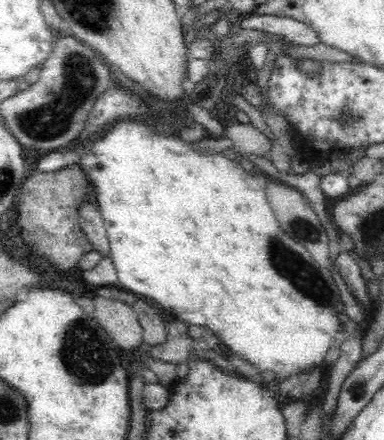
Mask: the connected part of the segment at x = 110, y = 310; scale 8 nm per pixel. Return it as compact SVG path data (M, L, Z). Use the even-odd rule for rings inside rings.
M100 296L93 298L93 305L95 314L92 318L106 330L118 347L133 350L141 345L143 329L132 306L122 300Z

